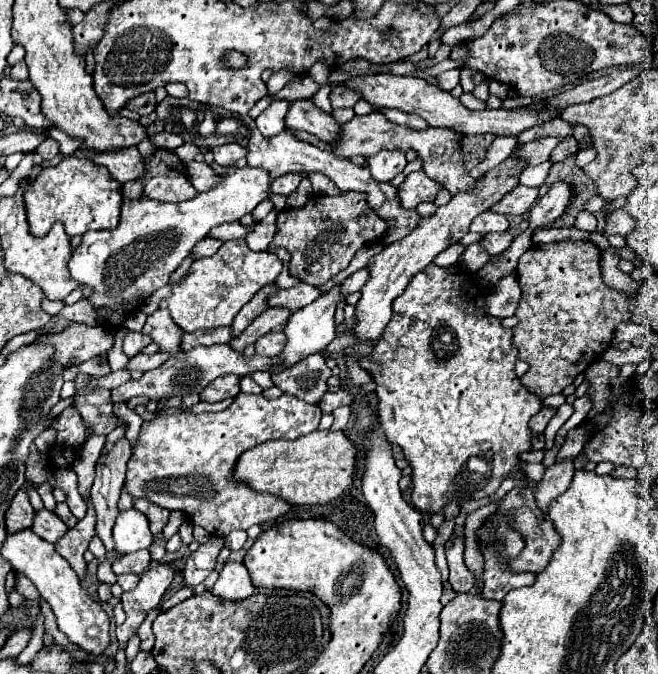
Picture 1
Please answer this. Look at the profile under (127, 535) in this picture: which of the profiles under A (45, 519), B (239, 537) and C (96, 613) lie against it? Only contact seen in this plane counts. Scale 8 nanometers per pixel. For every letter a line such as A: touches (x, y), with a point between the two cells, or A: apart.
A: apart
B: apart
C: apart

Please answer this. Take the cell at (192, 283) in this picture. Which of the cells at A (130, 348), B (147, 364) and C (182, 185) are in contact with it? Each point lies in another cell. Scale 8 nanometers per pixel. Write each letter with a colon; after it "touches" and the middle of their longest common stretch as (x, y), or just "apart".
A: apart
B: apart
C: apart

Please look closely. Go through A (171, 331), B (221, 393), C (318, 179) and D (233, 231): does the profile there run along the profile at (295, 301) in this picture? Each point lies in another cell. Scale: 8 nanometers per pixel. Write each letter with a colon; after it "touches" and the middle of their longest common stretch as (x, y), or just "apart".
A: apart
B: apart
C: apart
D: apart

